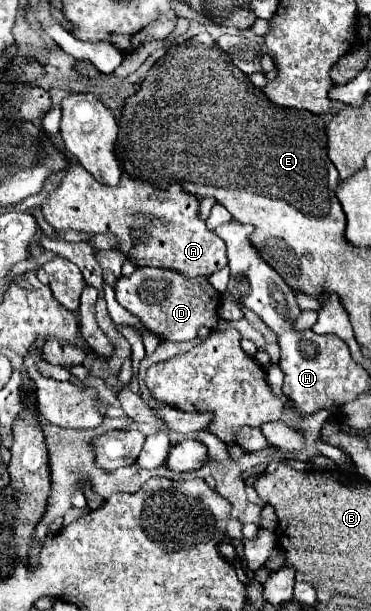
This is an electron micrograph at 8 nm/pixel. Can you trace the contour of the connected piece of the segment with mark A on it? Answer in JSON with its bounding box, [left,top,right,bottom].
[41,161,227,275]

